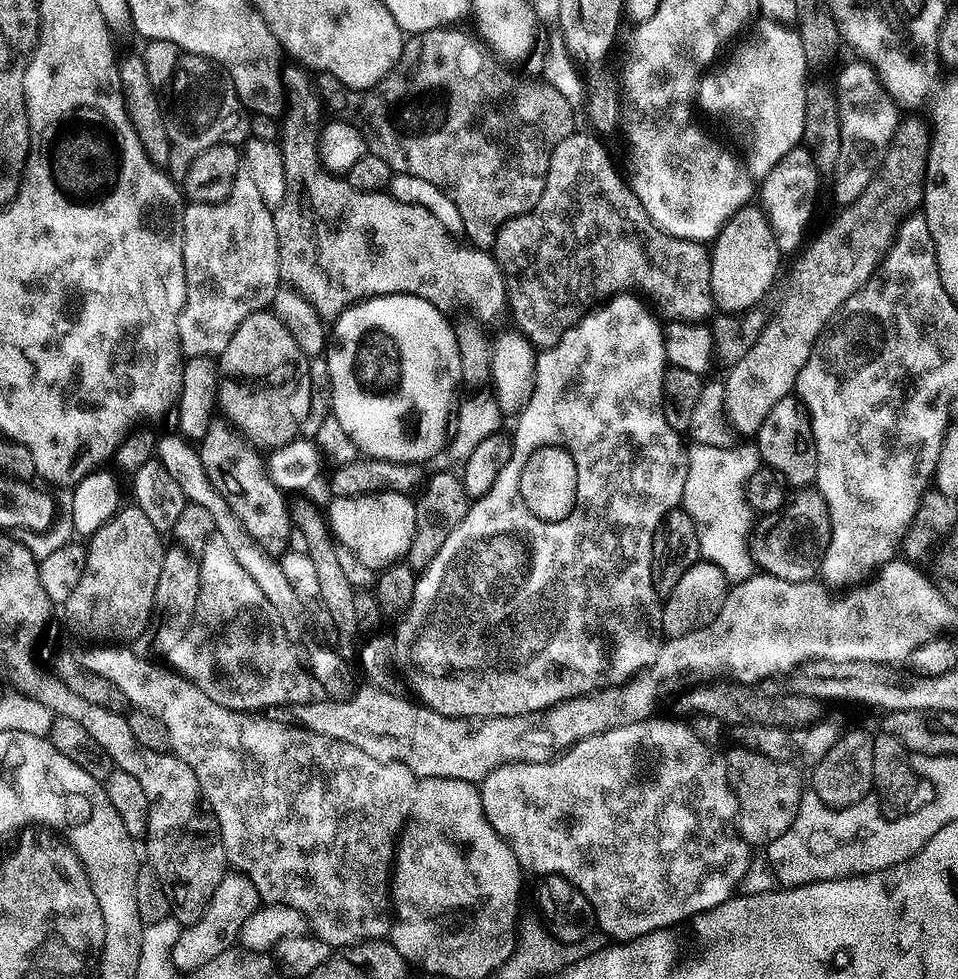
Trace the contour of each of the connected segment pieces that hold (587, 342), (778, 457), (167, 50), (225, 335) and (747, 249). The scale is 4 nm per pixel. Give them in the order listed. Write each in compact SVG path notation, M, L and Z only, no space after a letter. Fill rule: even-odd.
M621 294L613 296L611 300L595 307L588 315L583 316L574 327L566 330L562 338L554 346L543 349L536 358L536 381L532 397L528 399L528 405L518 413L520 420L516 424L516 432L512 436L512 453L510 462L502 469L502 474L498 474L498 482L490 486L490 490L481 500L475 501L469 507L466 518L458 522L458 526L450 533L450 538L446 538L442 550L434 554L434 562L419 573L416 578L416 589L414 590L414 602L410 602L408 611L404 613L400 624L394 628L396 637L396 647L401 653L408 655L408 660L421 672L424 677L420 680L416 692L421 696L427 707L434 709L438 714L443 716L462 716L465 718L483 718L485 716L521 716L531 712L543 712L545 708L553 708L555 704L561 704L563 700L573 700L579 696L586 696L600 691L601 688L614 688L617 684L624 684L631 680L637 672L644 671L654 662L654 658L660 652L662 643L662 633L660 630L660 609L662 607L662 597L654 590L652 581L652 543L656 537L656 529L660 527L660 521L672 508L681 507L684 499L684 487L686 486L686 470L688 469L688 454L686 444L683 444L681 433L674 431L670 422L666 422L664 417L664 395L662 394L662 378L666 361L664 359L664 330L661 321L654 315L653 309L639 295Z
M789 394L778 402L778 406L774 406L774 410L770 410L770 414L766 414L766 422L762 422L755 434L754 447L759 452L761 461L779 472L789 485L808 486L815 481L818 454L812 418L799 396Z
M149 40L143 46L146 74L160 98L166 134L175 153L168 159L166 171L173 180L180 182L184 179L192 157L231 137L228 135L240 124L242 105L234 90L234 82L212 60L182 50L174 46L174 42L165 40Z
M240 171L234 178L234 184L229 190L224 200L216 203L197 203L192 202L185 207L184 210L184 241L182 242L182 258L186 266L186 302L182 314L178 318L178 338L180 339L180 350L185 357L189 356L209 356L216 354L223 349L228 343L228 339L234 334L234 330L238 330L238 326L242 326L242 322L246 322L246 318L250 318L250 314L265 311L271 305L277 288L281 287L280 267L278 266L278 234L274 230L274 218L272 217L273 209L266 206L266 202L262 202L262 198L258 194L255 183L251 180L250 174Z
M759 206L739 208L720 227L720 233L711 241L710 251L710 290L713 305L724 314L747 312L748 309L757 307L763 301L760 299L771 290L772 283L780 272L782 259L774 230L764 209Z

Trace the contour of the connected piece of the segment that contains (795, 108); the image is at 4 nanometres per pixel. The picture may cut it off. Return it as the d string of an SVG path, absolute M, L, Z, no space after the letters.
M767 18L761 21L755 25L756 33L749 40L741 39L731 49L729 64L721 63L701 79L698 102L708 112L748 120L756 139L752 152L764 166L771 166L803 141L810 69L802 51L802 38L795 27Z

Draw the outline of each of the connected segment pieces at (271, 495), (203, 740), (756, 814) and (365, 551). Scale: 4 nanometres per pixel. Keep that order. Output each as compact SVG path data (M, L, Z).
M220 418L213 419L206 434L198 441L198 451L210 482L214 482L214 490L218 490L222 498L230 502L230 510L238 514L250 538L254 538L254 542L258 542L266 554L277 558L283 556L288 551L294 527L292 513L289 501L284 501L285 493L267 477L261 453L231 424Z
M92 646L88 653L82 657L84 668L114 682L118 690L127 698L133 709L149 712L166 725L170 730L171 751L190 770L194 770L194 778L198 778L198 786L203 803L207 805L213 816L216 817L224 849L228 855L229 865L235 871L243 872L254 882L254 890L258 890L261 901L264 904L285 904L294 910L303 912L308 920L311 935L317 936L322 942L328 944L329 949L343 950L349 946L355 946L370 940L379 940L387 937L394 927L394 900L390 895L390 877L394 872L394 857L398 837L403 833L409 816L412 815L414 806L414 794L418 778L406 766L391 760L382 762L378 758L370 758L366 750L358 750L358 746L350 746L341 740L332 740L328 736L320 736L317 732L301 726L299 723L287 724L284 720L275 720L272 714L249 714L247 712L235 712L229 708L223 708L215 704L198 686L194 686L184 676L167 667L159 668L148 660L143 660L136 652L131 652L128 646Z
M732 746L729 752L725 751L723 758L728 766L728 785L736 796L736 831L750 846L767 846L774 842L774 838L782 838L790 822L794 822L798 814L798 802L806 791L805 777L804 780L800 777L799 770L794 766L796 764L786 760L771 760L754 750L739 746Z
M379 492L362 498L332 498L326 519L339 547L348 548L366 566L377 570L391 568L405 559L414 538L416 500L393 492Z

